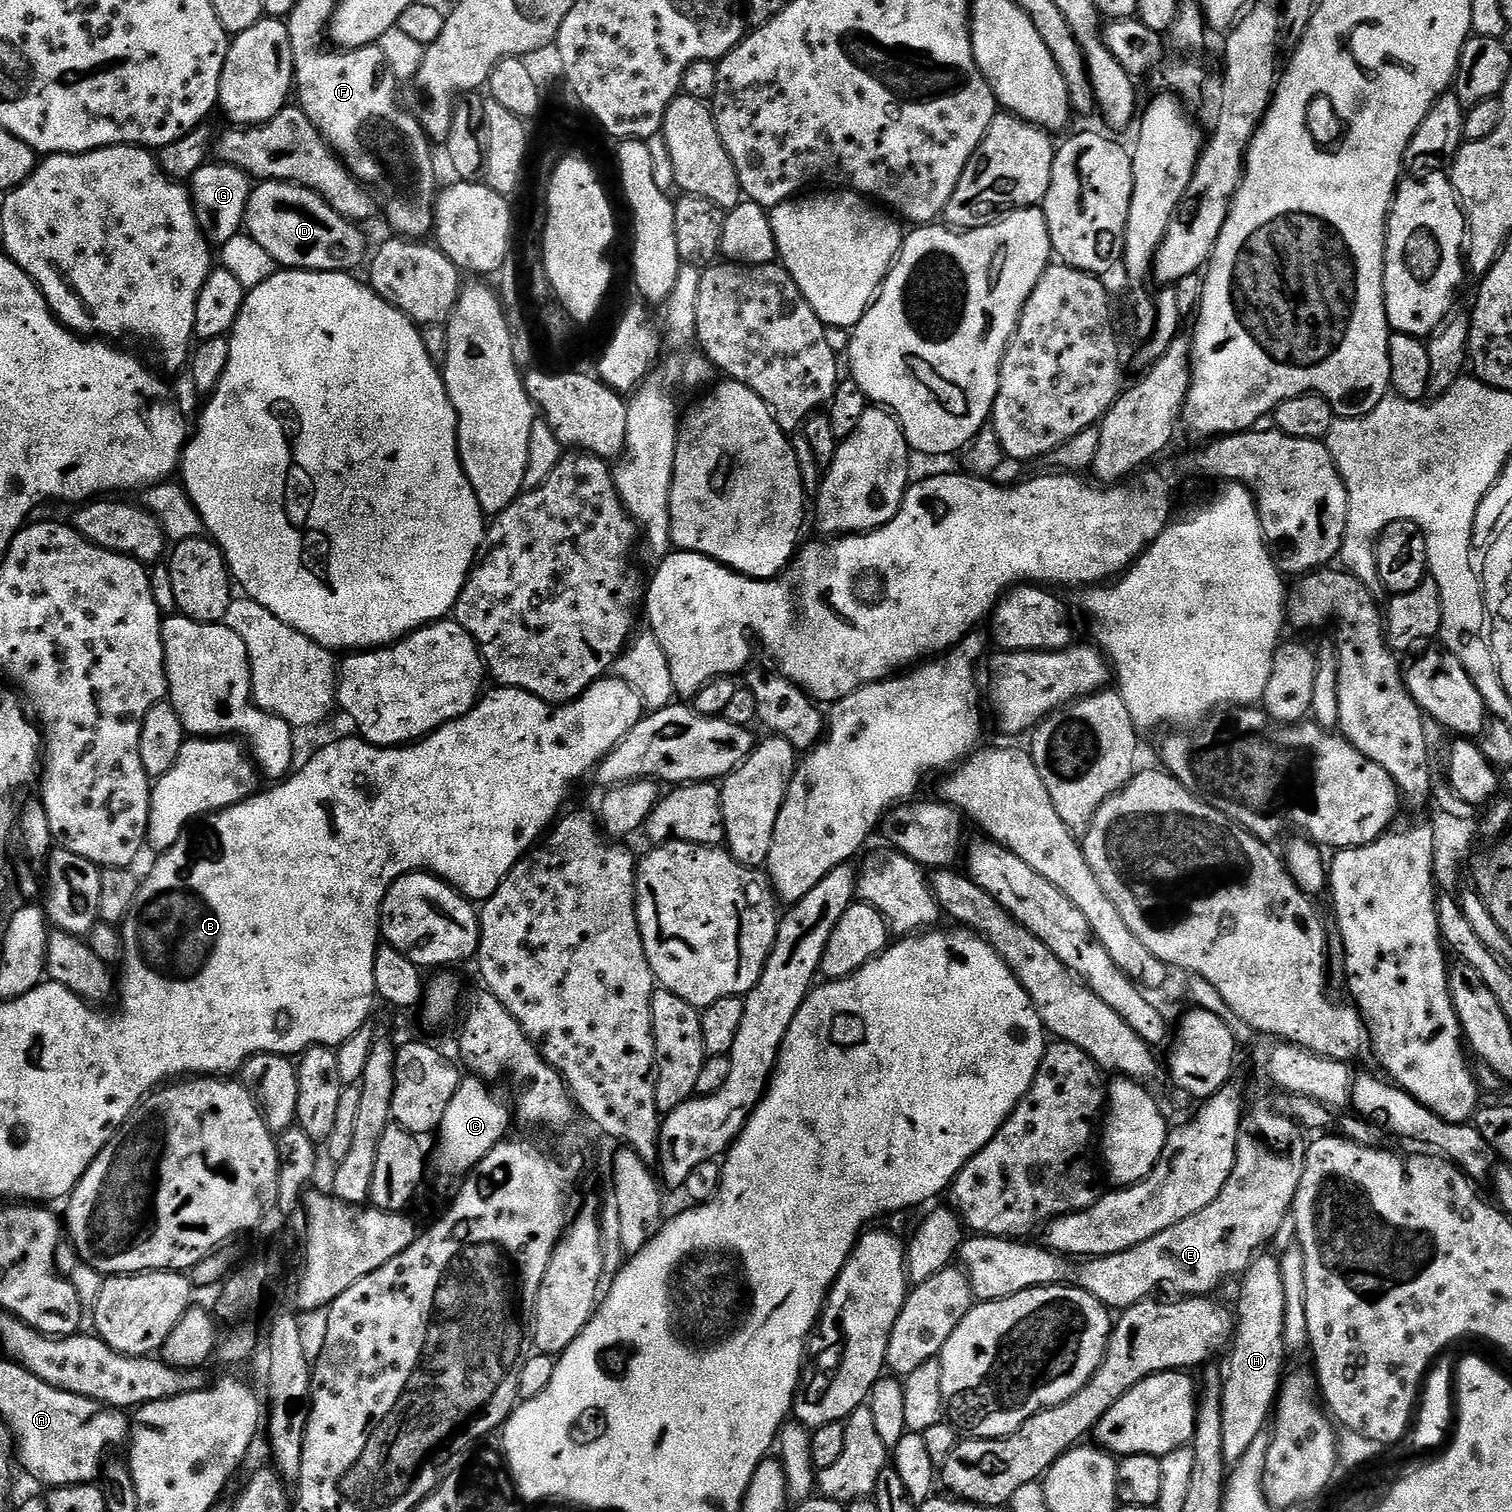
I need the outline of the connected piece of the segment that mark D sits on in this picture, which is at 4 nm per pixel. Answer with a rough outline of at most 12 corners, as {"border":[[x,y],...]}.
{"border":[[261,180],[247,235],[284,270],[355,273],[353,221],[314,190]]}

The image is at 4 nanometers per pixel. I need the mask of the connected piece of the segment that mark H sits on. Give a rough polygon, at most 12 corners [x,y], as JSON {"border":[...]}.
{"border":[[1282,1270],[1242,1274],[1223,1373],[1222,1450],[1261,1439],[1285,1375]]}

